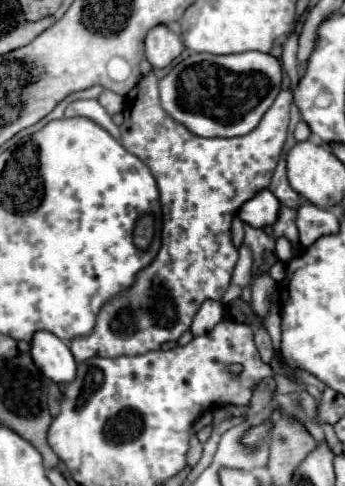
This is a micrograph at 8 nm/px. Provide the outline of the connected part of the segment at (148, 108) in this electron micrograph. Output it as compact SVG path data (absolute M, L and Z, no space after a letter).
M150 71L142 75L138 85L126 95L122 145L136 157L140 157L152 171L158 181L160 203L162 203L162 247L154 261L138 271L134 283L106 301L98 313L98 321L90 335L76 337L70 341L70 351L74 359L86 361L96 353L100 357L120 357L120 355L140 355L152 349L160 349L162 343L176 341L184 331L190 329L190 323L206 299L220 301L226 293L232 277L232 269L238 261L238 249L232 245L232 219L238 209L252 199L258 191L266 189L272 179L272 171L280 157L286 129L288 129L288 109L292 105L292 93L280 91L274 105L266 111L262 121L254 131L242 137L230 139L204 139L190 133L184 125L176 123L168 113L164 113L158 97L158 77Z

